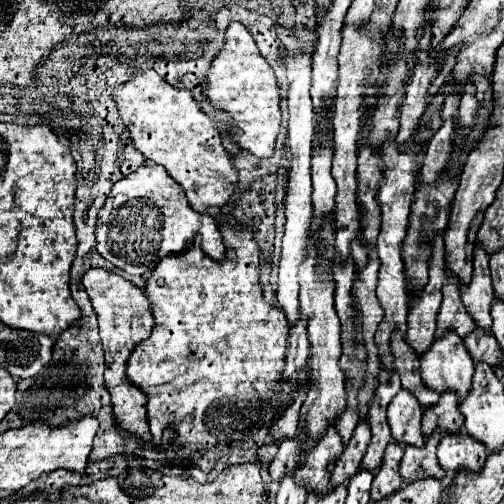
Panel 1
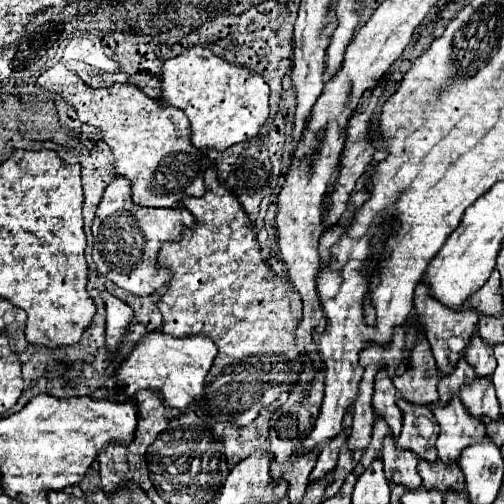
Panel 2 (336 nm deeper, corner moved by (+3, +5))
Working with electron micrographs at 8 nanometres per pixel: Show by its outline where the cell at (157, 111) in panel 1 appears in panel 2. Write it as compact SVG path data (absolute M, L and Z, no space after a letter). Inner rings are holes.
M56 62L48 70L44 70L38 76L38 84L50 88L52 92L60 94L64 100L68 100L76 110L78 118L86 124L92 124L102 130L106 144L112 148L116 158L116 172L130 180L132 184L132 200L140 206L152 206L152 208L176 208L178 202L184 196L202 196L204 194L204 170L208 168L206 156L192 146L190 142L190 122L184 114L184 110L174 106L164 106L158 100L144 94L142 88L136 84L114 84L110 88L90 88L84 84L74 72L68 72L68 68L62 62Z

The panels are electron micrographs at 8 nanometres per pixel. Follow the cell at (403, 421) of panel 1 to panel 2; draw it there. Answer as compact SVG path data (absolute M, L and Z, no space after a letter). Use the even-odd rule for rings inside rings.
M388 434L384 438L384 444L382 444L382 462L384 462L386 478L390 482L404 484L410 490L414 490L416 486L422 486L422 478L420 478L420 474L416 470L418 456L412 450L398 448L392 434Z

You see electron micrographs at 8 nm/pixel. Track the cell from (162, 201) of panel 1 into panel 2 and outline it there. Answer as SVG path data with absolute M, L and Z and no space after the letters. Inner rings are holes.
M116 176L98 204L96 218L92 222L92 260L102 276L106 276L116 286L124 288L136 296L148 296L156 288L164 286L170 278L168 270L156 268L156 254L166 240L178 240L178 232L194 226L196 220L186 208L144 208L132 202L128 178Z

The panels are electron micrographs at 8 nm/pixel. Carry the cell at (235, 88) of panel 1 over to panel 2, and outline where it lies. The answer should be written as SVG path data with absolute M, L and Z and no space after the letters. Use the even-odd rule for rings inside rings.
M188 46L182 54L162 66L162 104L182 108L192 126L196 148L226 150L232 144L248 142L264 126L270 114L270 88L260 74L246 66L226 62L206 46Z

